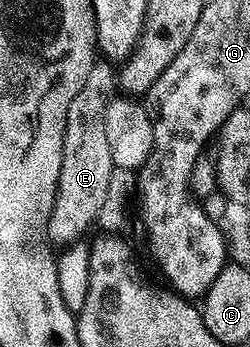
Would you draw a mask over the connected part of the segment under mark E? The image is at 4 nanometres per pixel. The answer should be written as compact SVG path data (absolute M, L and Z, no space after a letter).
M96 62L80 86L80 94L72 98L66 115L62 165L56 198L52 206L46 234L58 246L69 246L97 221L108 192L109 175L115 168L108 150L108 134L104 131L104 114L116 96L116 68L110 62Z

